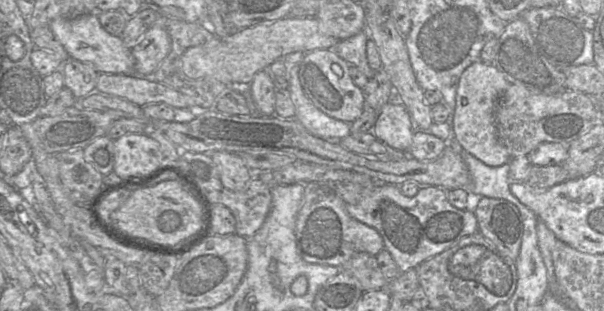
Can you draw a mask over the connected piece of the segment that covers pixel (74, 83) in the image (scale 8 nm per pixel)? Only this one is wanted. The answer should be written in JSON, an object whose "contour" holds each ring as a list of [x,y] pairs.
{"contour":[[[69,58],[63,62],[60,70],[64,75],[65,87],[76,99],[81,99],[96,91],[99,73],[90,64]]]}

